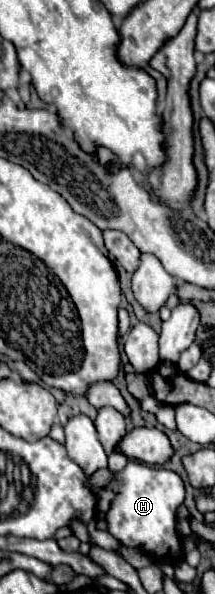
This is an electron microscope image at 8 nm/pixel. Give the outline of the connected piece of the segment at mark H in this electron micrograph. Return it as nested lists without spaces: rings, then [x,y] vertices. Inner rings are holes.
[[[129,460],[120,473],[112,473],[112,479],[104,489],[114,493],[110,509],[106,511],[108,533],[122,545],[142,549],[156,563],[176,565],[182,561],[182,537],[176,529],[176,511],[184,501],[182,479],[164,467],[150,467],[140,461]]]

